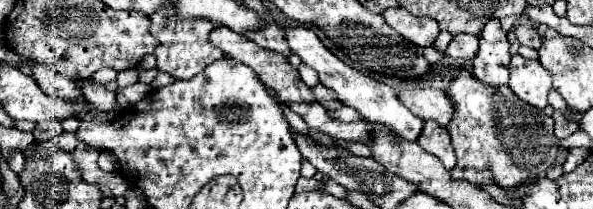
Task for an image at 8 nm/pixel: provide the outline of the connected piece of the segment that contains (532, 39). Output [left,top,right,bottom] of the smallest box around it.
[515,25,541,49]

